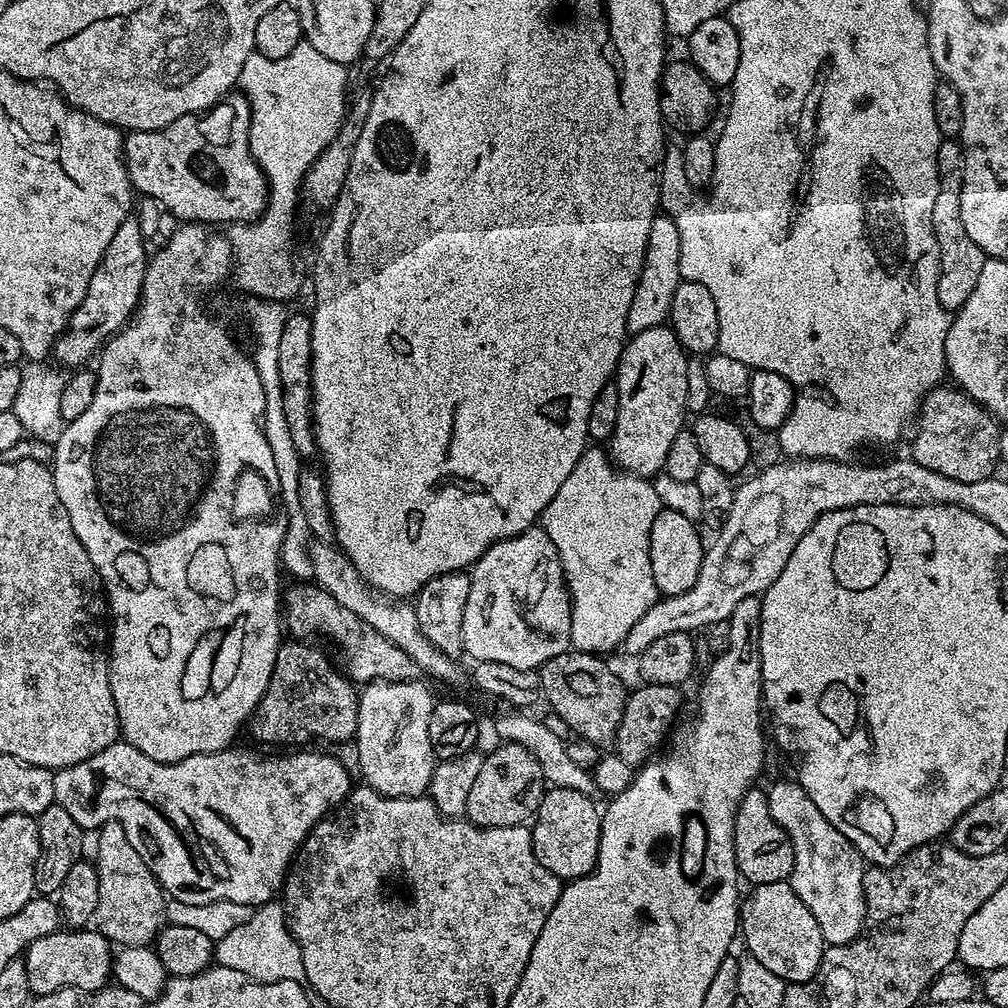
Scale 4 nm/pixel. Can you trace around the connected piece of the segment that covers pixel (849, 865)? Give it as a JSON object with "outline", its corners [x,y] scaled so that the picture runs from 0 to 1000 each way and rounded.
{"outline":[[[789,773],[772,775],[767,782],[761,783],[761,788],[764,806],[772,819],[780,823],[790,848],[784,870],[786,882],[796,895],[800,895],[800,903],[808,907],[818,938],[842,937],[857,919],[857,850],[828,819],[815,812],[815,804],[804,796],[804,788],[800,788]]]}

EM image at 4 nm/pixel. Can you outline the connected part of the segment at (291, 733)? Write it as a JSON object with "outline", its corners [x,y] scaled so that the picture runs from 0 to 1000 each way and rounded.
{"outline":[[[286,633],[279,638],[274,656],[272,657],[272,665],[268,669],[268,677],[264,681],[264,688],[260,688],[260,692],[256,696],[256,700],[250,705],[248,711],[248,723],[250,722],[250,730],[254,734],[259,734],[262,738],[298,738],[294,740],[302,740],[305,734],[322,734],[325,738],[337,738],[340,734],[348,735],[353,728],[355,720],[355,683],[350,676],[341,670],[340,666],[335,665],[334,660],[325,656],[325,651],[317,643],[313,643],[313,638],[303,637],[298,633]]]}

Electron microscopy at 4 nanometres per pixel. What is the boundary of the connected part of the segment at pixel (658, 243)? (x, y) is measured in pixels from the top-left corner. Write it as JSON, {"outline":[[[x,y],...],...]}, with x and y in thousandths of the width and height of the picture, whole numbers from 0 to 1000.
{"outline":[[[658,212],[651,213],[649,220],[645,220],[645,236],[641,236],[637,272],[631,281],[629,296],[625,296],[625,312],[621,312],[621,323],[624,330],[645,327],[662,318],[665,300],[669,300],[669,288],[673,288],[676,279],[673,252],[677,252],[673,224],[669,224],[665,215]]]}

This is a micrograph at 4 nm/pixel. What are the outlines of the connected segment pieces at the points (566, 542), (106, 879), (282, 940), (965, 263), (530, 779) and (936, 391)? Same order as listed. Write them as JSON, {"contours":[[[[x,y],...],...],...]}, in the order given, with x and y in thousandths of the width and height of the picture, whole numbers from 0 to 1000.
{"contours":[[[[580,443],[569,466],[565,466],[562,478],[558,478],[546,502],[542,502],[538,523],[554,546],[560,578],[563,581],[567,597],[566,642],[573,647],[603,649],[599,647],[618,640],[629,617],[633,617],[633,613],[637,613],[637,609],[641,609],[641,605],[645,605],[653,594],[645,565],[645,522],[653,507],[653,497],[642,475],[612,464],[604,449],[595,444],[598,443]]],[[[107,814],[95,825],[97,839],[93,856],[97,863],[97,903],[93,910],[94,924],[100,925],[112,938],[132,940],[133,938],[148,939],[154,934],[160,921],[165,917],[165,886],[159,879],[159,874],[145,859],[140,848],[125,831],[125,825],[115,814]]],[[[278,895],[259,897],[253,902],[248,915],[240,915],[240,919],[228,923],[220,932],[213,934],[212,952],[219,960],[236,962],[236,966],[244,966],[250,972],[260,976],[268,974],[304,973],[304,962],[300,958],[300,946],[286,916],[282,914],[282,898]]],[[[944,137],[934,138],[929,154],[929,168],[933,170],[933,184],[931,185],[931,196],[927,196],[927,212],[925,223],[927,224],[927,236],[933,245],[933,271],[931,272],[931,300],[942,312],[947,311],[966,292],[966,284],[970,284],[970,275],[974,272],[974,264],[977,260],[977,252],[970,244],[970,240],[962,237],[958,232],[958,224],[954,224],[954,204],[952,203],[952,177],[956,161],[956,148]]],[[[503,736],[480,750],[473,773],[462,792],[461,811],[476,821],[505,821],[523,816],[532,807],[540,787],[534,756],[520,741]]],[[[938,381],[926,385],[917,393],[910,408],[908,421],[911,429],[905,438],[904,455],[913,462],[925,466],[929,470],[936,470],[952,478],[970,478],[979,476],[985,471],[986,462],[989,463],[992,453],[992,421],[979,406],[973,404],[967,397],[961,395],[949,384],[938,384]]]]}

